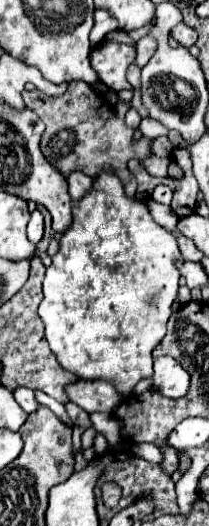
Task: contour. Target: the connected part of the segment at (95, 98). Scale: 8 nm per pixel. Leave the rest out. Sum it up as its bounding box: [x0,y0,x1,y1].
[22,81,150,197]

